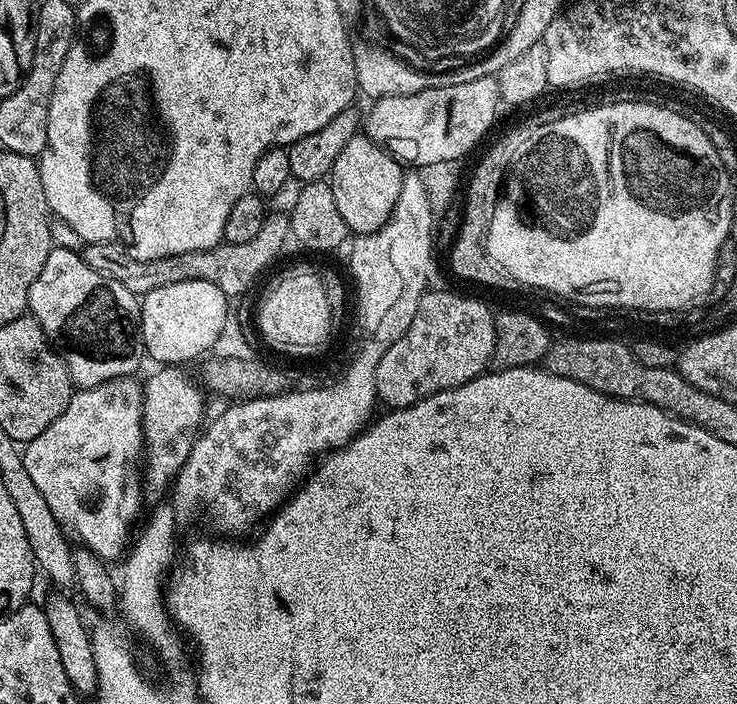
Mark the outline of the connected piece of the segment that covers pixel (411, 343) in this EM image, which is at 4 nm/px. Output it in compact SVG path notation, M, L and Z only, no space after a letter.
M425 291L410 326L382 354L376 375L381 405L408 408L436 392L457 388L489 371L496 355L496 316L480 300L456 292Z

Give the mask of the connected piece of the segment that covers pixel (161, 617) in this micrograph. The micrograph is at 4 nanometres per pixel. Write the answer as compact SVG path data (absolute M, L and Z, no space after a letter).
M160 503L164 504L158 505L149 516L144 529L143 526L139 529L140 538L137 542L135 539L123 561L124 581L121 579L118 584L118 612L128 619L128 624L134 631L141 632L166 659L176 660L180 656L181 637L166 607L166 573L174 564L172 554L176 550L178 513L171 503Z

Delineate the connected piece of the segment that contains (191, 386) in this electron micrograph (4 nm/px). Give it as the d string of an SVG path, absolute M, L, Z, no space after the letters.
M160 366L155 369L157 372L147 381L143 381L144 389L144 442L146 445L146 463L142 468L142 484L152 496L160 496L169 491L175 476L180 472L181 466L190 458L190 450L194 450L194 442L202 431L204 420L204 396L206 392L203 387L191 376L184 372L180 366Z

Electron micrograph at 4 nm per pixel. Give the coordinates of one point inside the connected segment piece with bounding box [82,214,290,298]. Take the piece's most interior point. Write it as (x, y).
(233, 268)

